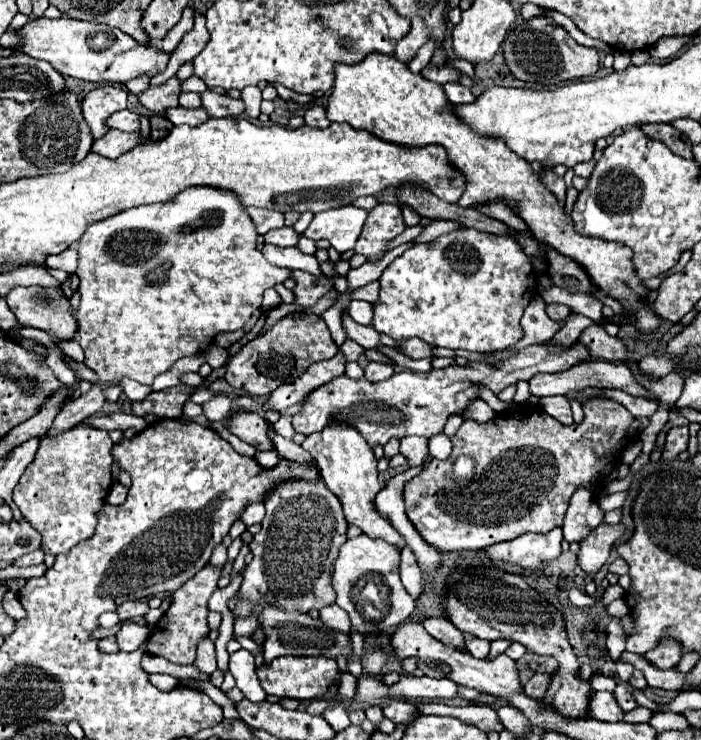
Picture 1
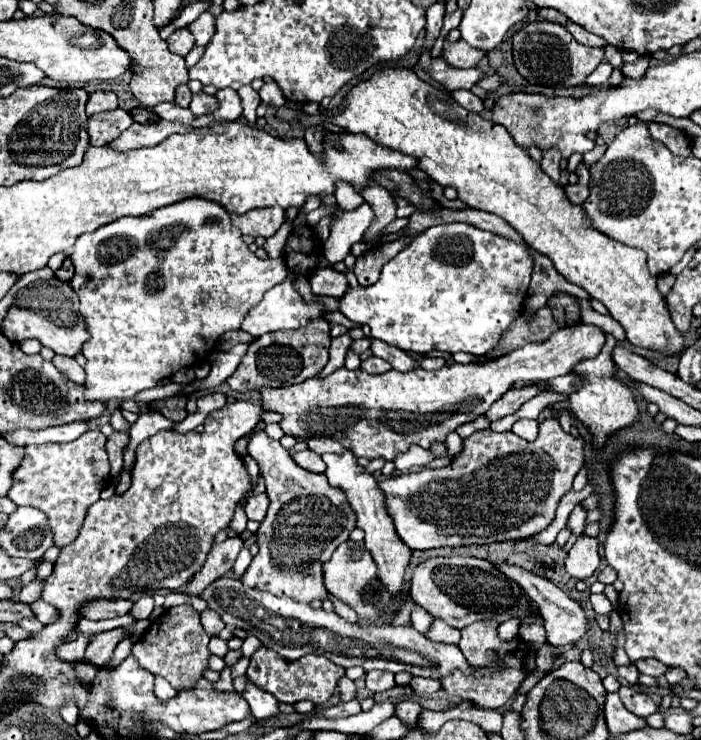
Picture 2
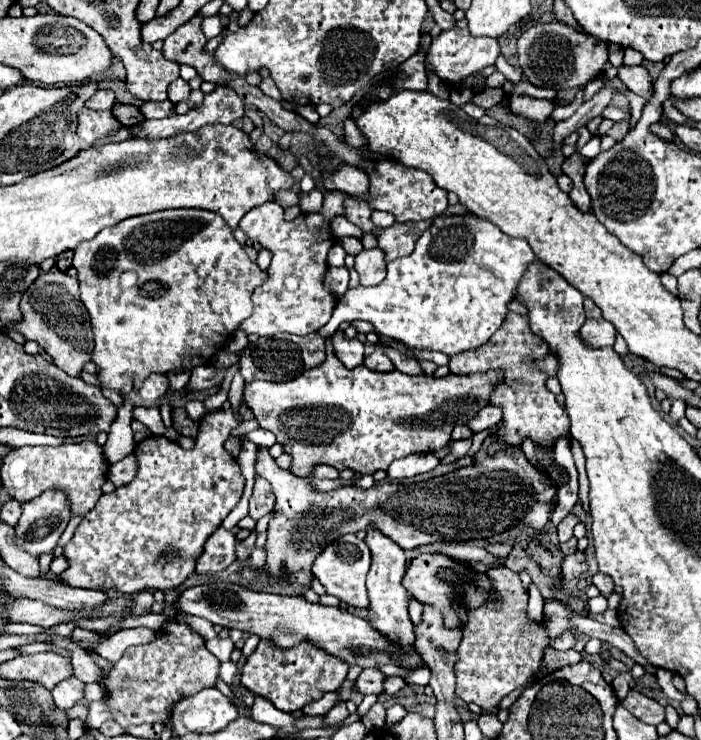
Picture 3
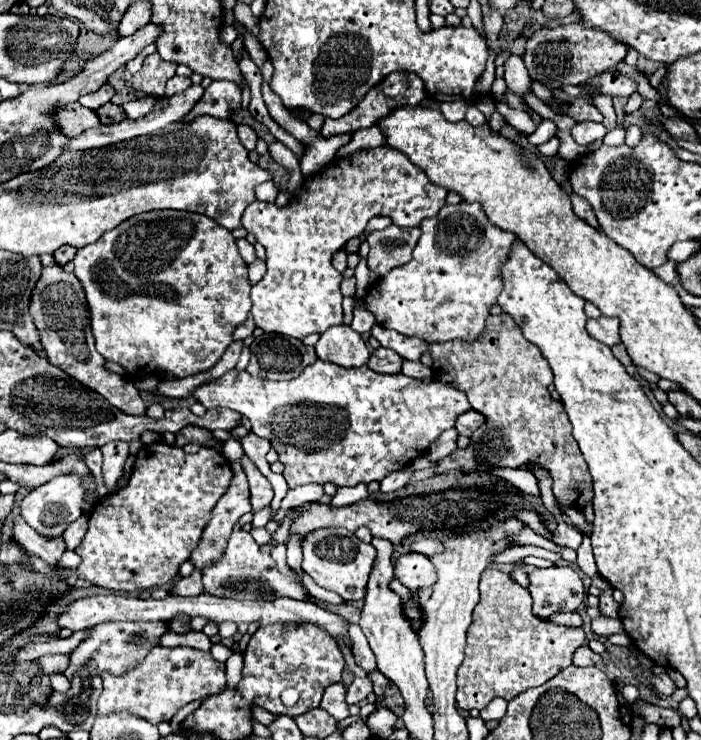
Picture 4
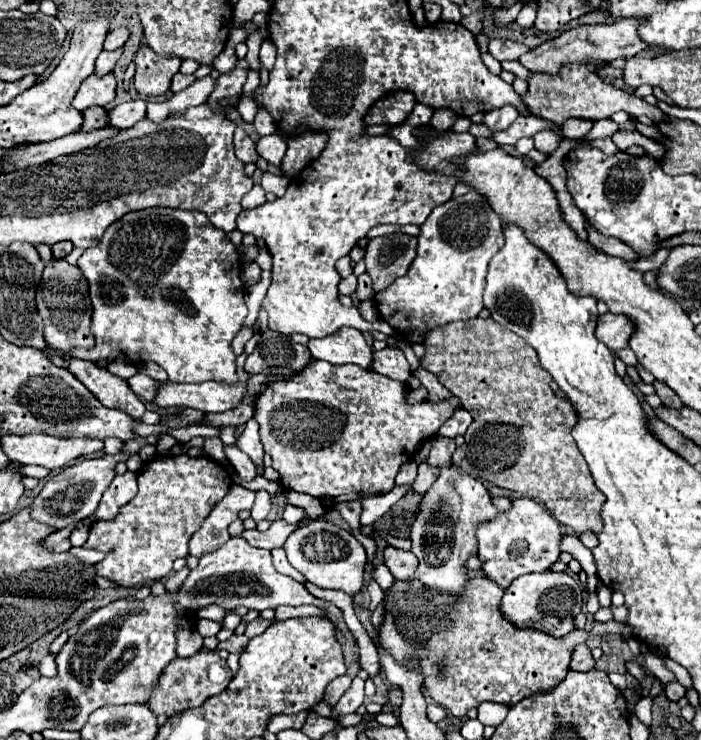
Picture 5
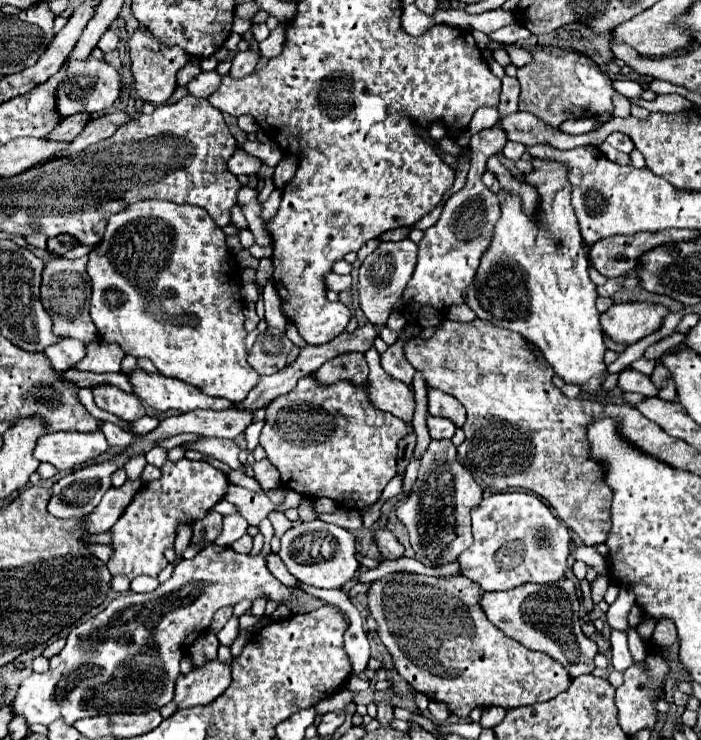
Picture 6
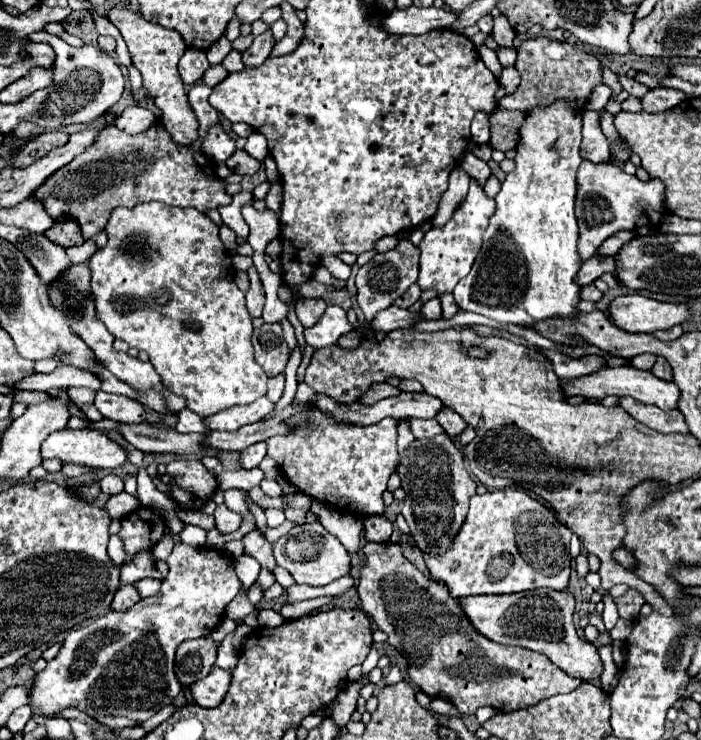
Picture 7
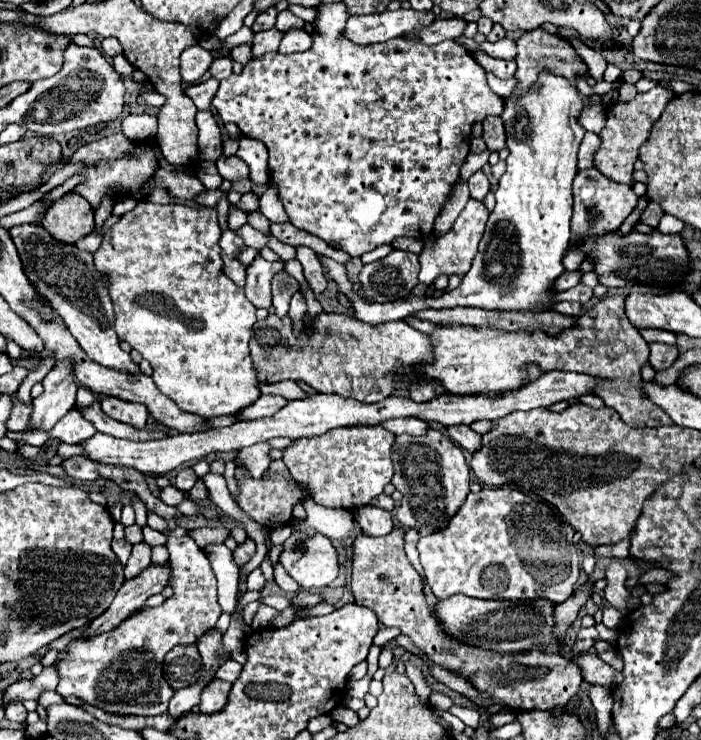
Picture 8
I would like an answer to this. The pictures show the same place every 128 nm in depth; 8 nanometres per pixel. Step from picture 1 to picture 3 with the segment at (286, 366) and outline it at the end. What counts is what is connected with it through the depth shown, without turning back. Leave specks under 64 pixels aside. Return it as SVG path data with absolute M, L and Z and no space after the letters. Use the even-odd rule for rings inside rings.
M312 332L306 336L296 334L276 334L272 338L258 338L256 342L250 342L240 358L240 374L246 382L252 380L270 380L270 382L286 382L294 380L302 372L322 364L326 358L326 346L324 340Z

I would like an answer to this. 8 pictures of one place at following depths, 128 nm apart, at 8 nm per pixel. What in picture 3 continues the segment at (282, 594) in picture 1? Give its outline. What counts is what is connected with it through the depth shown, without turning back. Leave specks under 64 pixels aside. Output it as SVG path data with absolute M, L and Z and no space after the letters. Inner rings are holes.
M492 438L484 440L480 452L474 456L474 466L460 468L446 476L408 486L382 482L374 484L370 490L346 486L332 492L316 492L310 480L300 480L288 470L280 470L276 460L268 454L268 448L258 448L256 472L272 484L276 494L274 516L268 526L266 570L274 578L286 580L302 594L312 580L310 566L324 546L344 534L366 530L368 526L382 532L404 550L414 550L420 544L432 542L486 540L518 524L542 530L550 520L550 500L558 486L550 486L548 478L526 460L520 448L506 448L496 456L488 456L486 448L492 442ZM282 564L286 564L292 578L282 576Z

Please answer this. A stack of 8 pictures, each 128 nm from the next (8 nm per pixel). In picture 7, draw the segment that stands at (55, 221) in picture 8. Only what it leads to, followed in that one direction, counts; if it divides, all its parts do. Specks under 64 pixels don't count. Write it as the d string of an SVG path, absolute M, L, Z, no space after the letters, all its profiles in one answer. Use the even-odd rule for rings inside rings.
M62 216L62 220L54 222L54 226L50 230L44 232L52 242L70 248L70 246L78 246L84 244L84 238L80 234L80 226L76 224L76 220L72 216Z

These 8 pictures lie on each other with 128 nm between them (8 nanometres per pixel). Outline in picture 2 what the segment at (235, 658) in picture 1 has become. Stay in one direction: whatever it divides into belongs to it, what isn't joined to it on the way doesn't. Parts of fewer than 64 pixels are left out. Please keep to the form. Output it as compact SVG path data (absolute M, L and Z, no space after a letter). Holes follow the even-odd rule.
M252 682L246 684L244 700L248 702L248 706L250 706L250 710L252 710L252 714L254 714L256 720L274 718L274 716L280 712L280 710L278 710L278 700L276 700L272 694L268 694L268 692L256 688Z

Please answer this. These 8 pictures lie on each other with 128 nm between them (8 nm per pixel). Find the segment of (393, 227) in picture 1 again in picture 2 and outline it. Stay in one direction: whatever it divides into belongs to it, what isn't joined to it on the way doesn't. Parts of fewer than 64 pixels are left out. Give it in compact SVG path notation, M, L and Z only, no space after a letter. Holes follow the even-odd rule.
M376 182L366 184L360 194L370 204L370 208L376 212L376 218L374 218L372 226L366 230L364 240L366 242L380 242L380 236L378 236L380 230L386 224L390 224L392 220L396 220L396 204L394 204L392 196L388 194L388 190Z

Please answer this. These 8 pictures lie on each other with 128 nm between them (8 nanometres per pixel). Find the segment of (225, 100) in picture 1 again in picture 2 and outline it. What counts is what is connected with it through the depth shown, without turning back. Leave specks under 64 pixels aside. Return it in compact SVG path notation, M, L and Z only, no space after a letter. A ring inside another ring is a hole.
M198 92L192 96L192 102L190 102L190 112L194 112L196 116L202 116L202 114L208 114L208 112L214 112L216 110L216 100L214 96L208 96L204 92Z

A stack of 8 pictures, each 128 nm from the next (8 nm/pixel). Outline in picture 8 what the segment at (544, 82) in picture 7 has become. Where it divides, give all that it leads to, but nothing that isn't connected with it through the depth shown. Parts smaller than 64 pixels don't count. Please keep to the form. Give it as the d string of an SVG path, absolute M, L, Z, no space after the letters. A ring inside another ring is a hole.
M544 28L524 32L516 42L518 42L518 54L514 58L518 64L516 78L520 80L522 90L528 90L532 86L532 82L538 78L538 72L544 68L552 70L556 76L562 76L570 82L576 82L576 74L580 74L580 76L586 74L586 64L578 58L578 52L570 46L570 42L566 42L564 38L560 38L556 34L546 32Z

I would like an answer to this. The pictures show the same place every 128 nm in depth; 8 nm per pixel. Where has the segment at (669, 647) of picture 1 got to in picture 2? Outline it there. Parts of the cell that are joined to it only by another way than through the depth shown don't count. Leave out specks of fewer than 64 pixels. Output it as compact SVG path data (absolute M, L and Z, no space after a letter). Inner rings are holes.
M640 660L640 662L636 662L636 668L638 668L640 674L648 674L648 676L654 676L654 678L662 676L662 674L668 670L668 668L666 668L664 664L660 664L658 660Z

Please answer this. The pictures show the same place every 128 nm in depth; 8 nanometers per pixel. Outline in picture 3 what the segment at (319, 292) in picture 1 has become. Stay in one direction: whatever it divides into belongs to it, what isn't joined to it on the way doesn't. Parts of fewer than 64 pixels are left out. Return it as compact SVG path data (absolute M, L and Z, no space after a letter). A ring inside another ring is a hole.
M328 268L326 272L326 286L342 296L348 290L348 268Z

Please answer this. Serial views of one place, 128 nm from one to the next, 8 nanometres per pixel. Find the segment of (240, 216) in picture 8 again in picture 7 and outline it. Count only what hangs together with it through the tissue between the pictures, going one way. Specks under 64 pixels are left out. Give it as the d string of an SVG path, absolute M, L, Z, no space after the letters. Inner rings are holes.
M204 82L194 84L188 92L190 106L200 120L200 138L194 144L180 146L178 150L178 144L172 142L162 124L154 124L152 128L136 136L130 136L116 126L106 126L90 148L86 148L70 164L48 178L48 182L44 182L34 196L44 200L44 206L54 220L60 220L62 214L72 214L78 220L82 236L86 240L104 230L110 212L118 206L132 208L140 202L158 200L170 206L196 208L200 212L206 212L210 208L230 204L232 196L224 192L226 182L214 174L214 162L208 162L208 158L200 150L200 142L206 136L208 128L212 124L218 124L218 112L208 102L210 92L212 88L206 88Z

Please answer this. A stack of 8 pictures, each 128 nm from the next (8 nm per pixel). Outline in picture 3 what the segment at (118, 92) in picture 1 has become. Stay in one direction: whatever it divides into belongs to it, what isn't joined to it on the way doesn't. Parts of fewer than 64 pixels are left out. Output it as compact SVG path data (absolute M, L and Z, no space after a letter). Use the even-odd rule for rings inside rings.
M98 90L88 102L86 106L90 110L110 110L114 106L114 92L112 90Z

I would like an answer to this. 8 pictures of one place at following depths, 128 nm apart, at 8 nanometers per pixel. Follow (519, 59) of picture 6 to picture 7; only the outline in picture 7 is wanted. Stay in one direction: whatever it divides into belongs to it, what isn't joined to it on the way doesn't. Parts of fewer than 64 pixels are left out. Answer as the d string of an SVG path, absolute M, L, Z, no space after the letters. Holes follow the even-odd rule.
M496 16L494 18L494 30L492 30L492 38L498 42L498 46L512 46L516 32L512 30L512 26L508 24L508 20L504 16Z

